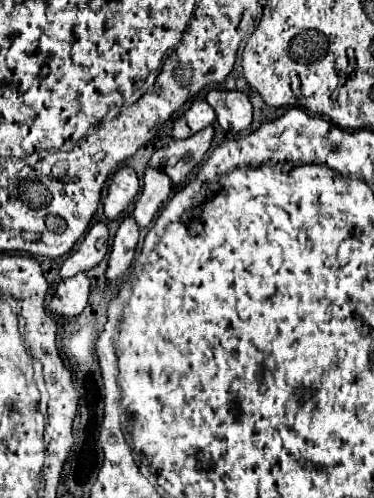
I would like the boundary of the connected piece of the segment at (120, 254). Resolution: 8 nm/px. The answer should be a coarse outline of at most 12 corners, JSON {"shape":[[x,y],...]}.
{"shape":[[125,217],[115,233],[105,271],[113,285],[129,269],[139,227]]}

